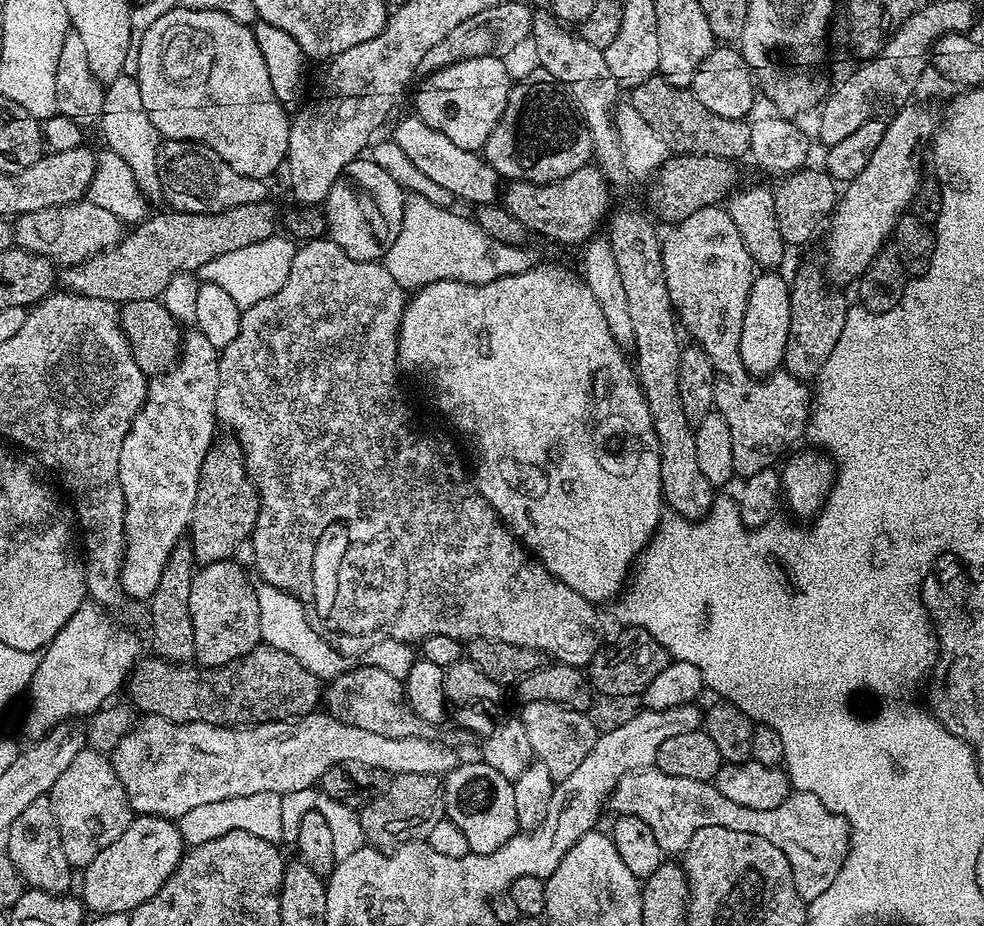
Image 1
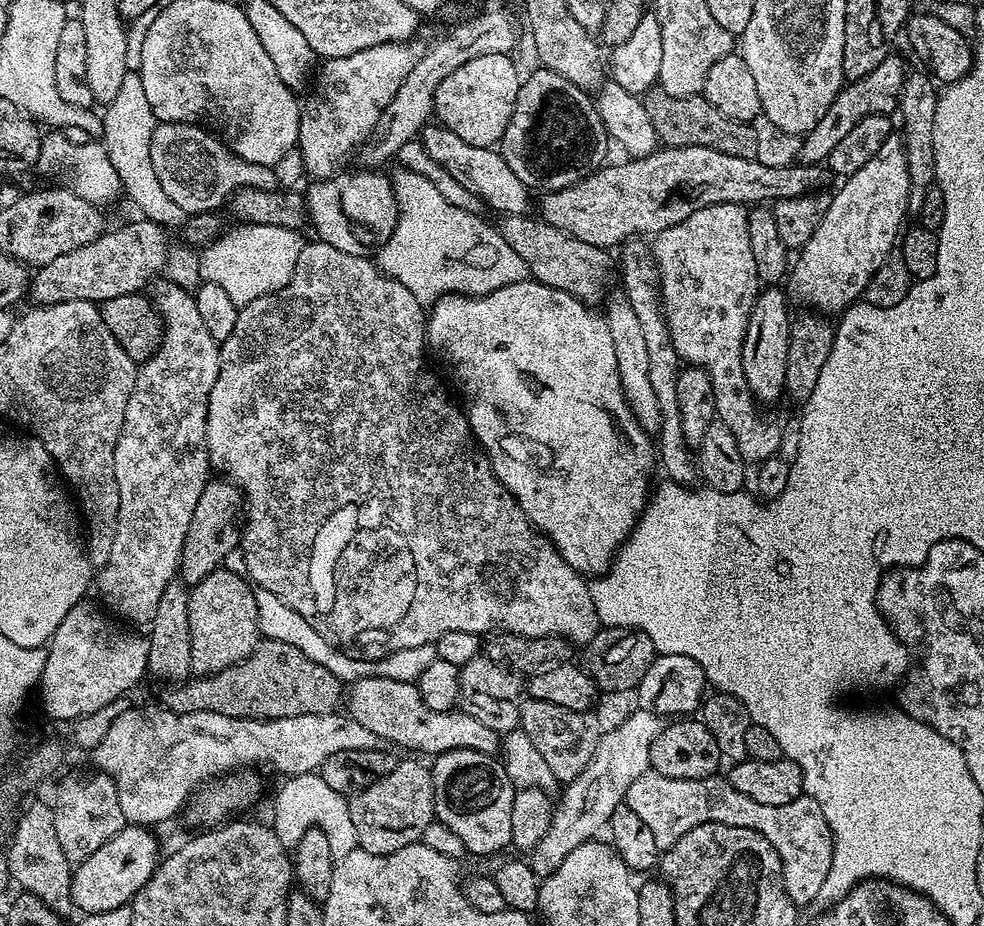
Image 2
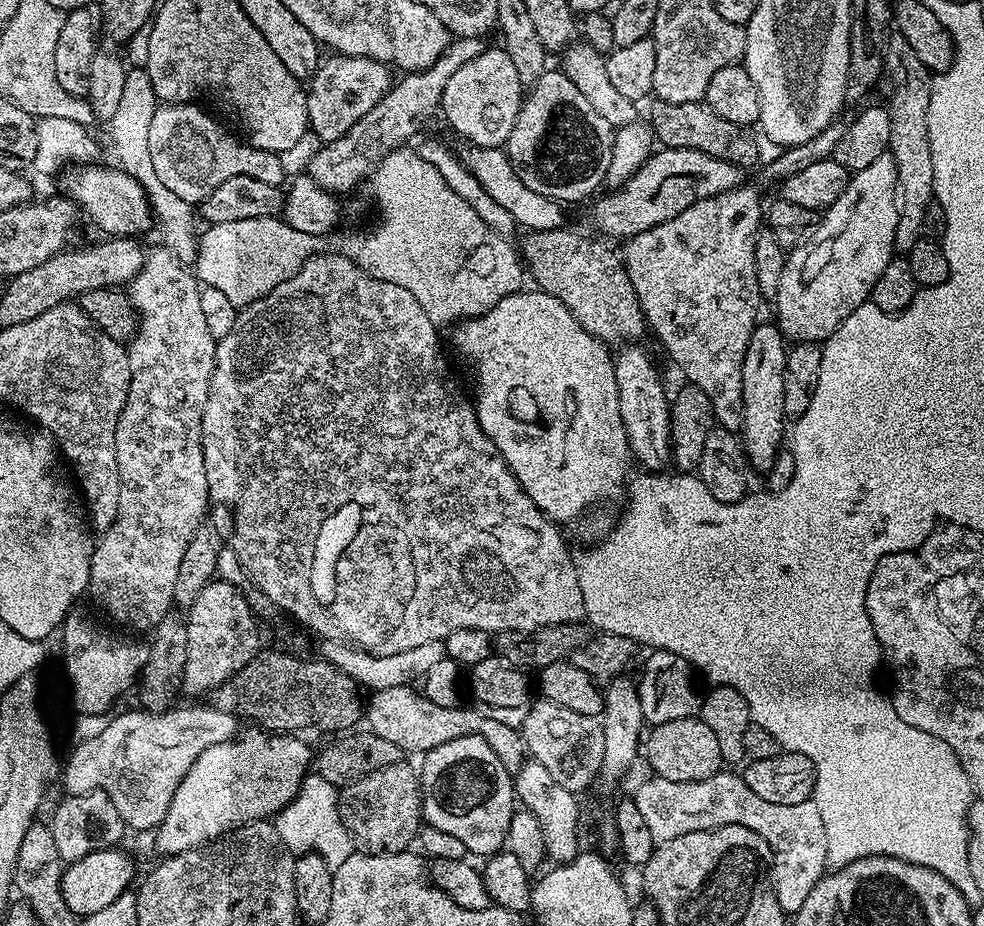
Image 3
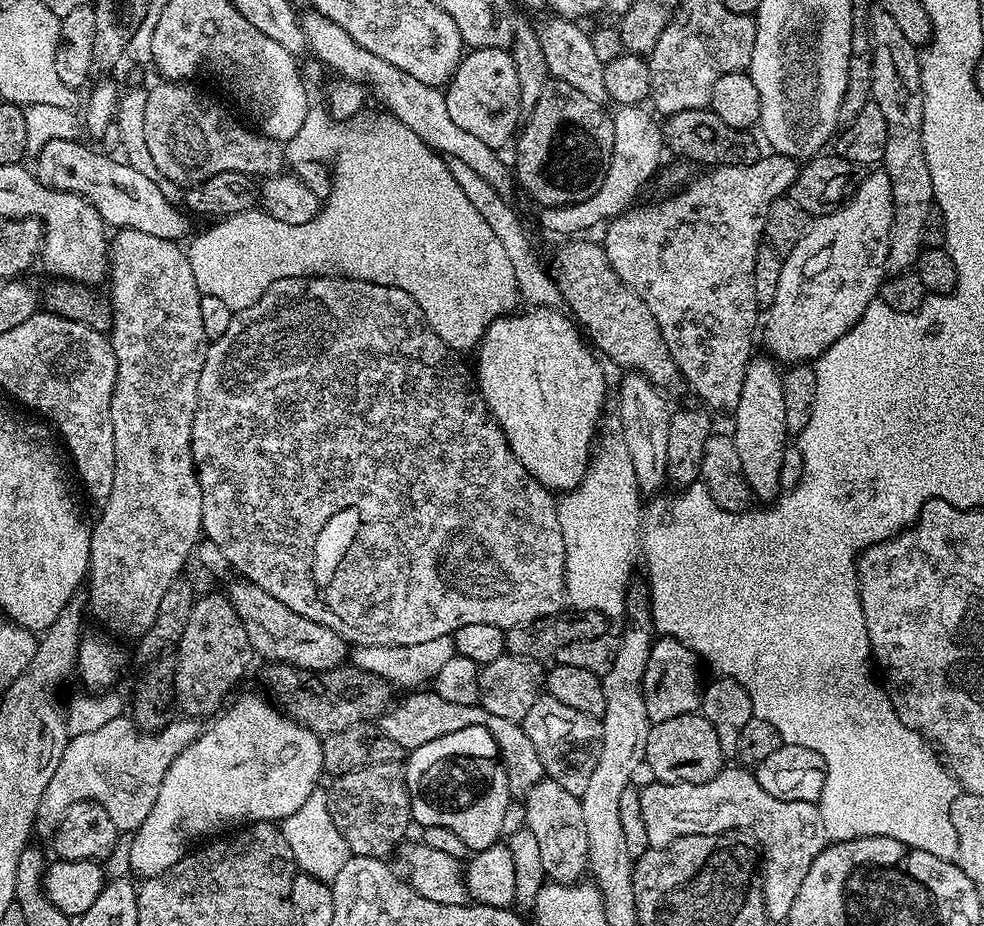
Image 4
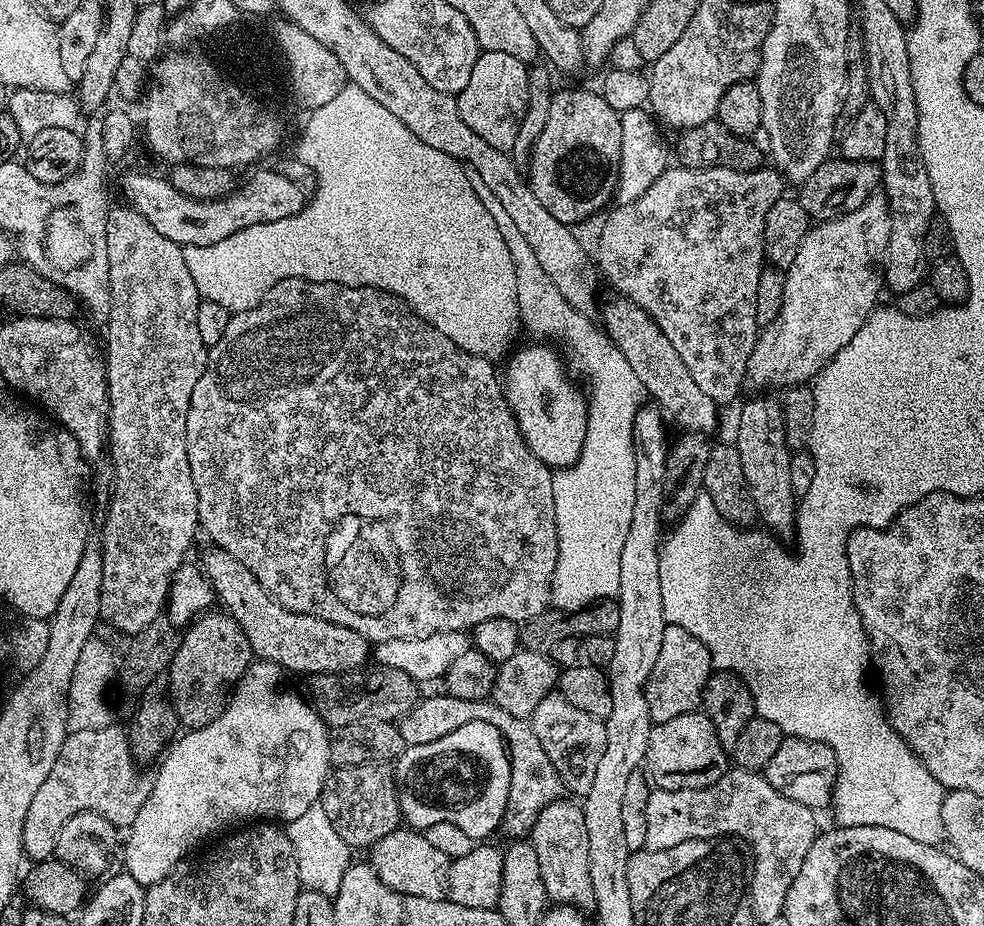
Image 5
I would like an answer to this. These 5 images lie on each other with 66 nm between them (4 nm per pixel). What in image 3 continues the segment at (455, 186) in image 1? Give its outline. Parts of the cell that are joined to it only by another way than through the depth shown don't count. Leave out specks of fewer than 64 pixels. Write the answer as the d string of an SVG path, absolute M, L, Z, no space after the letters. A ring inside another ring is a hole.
M465 147L465 151L460 154L460 159L468 169L479 180L479 184L483 187L490 198L509 211L510 216L514 218L517 225L524 230L541 232L542 230L554 230L565 227L564 220L565 209L559 201L552 201L545 195L535 194L534 190L526 186L509 161L507 153L500 148L486 147Z

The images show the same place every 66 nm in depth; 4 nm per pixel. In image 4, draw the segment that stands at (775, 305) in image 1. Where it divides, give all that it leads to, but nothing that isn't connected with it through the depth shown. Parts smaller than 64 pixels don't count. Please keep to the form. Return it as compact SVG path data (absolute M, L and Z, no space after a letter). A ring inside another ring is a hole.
M767 355L759 356L749 360L746 366L742 398L738 398L734 413L736 421L732 424L730 435L738 450L738 459L742 462L742 474L753 497L760 502L772 502L782 492L782 458L790 446L790 433L786 426L786 398L782 390L781 369L777 361Z

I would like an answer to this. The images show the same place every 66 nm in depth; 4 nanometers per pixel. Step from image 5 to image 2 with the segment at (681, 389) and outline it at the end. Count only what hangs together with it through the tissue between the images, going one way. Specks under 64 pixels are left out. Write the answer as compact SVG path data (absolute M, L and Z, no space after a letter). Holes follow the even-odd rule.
M532 214L505 215L500 221L500 236L510 246L510 250L514 250L514 254L518 254L518 258L528 264L531 279L554 290L562 290L589 306L596 306L603 298L604 287L608 284L608 271L614 268L613 257L611 260L608 257L611 255L605 249L590 246L590 242L578 242L578 238L567 236L562 230Z

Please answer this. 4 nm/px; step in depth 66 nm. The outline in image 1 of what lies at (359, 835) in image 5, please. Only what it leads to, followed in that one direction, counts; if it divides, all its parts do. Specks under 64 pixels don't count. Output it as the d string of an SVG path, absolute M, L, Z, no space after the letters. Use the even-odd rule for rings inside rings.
M430 774L392 776L386 791L363 805L358 815L364 839L371 847L391 850L401 848L403 844L427 841L430 830L434 830L434 826L445 819L444 785L441 777Z

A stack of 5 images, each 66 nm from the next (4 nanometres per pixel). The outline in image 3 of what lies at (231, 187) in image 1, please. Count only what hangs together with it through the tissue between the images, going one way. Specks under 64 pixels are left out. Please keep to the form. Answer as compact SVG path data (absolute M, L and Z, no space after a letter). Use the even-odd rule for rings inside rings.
M196 102L161 103L150 119L151 161L154 162L154 171L159 181L170 190L172 196L182 198L182 202L187 204L199 206L229 178L258 178L258 182L270 182L277 186L285 183L286 164L277 153L263 152L253 148L239 135L231 136L210 113L200 108L203 107Z

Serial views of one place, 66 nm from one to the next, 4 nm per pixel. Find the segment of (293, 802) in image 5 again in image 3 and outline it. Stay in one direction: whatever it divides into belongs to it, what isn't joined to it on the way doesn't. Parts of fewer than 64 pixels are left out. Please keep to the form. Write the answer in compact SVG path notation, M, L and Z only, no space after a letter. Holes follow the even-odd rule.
M241 731L235 738L198 754L182 782L178 782L178 790L174 790L174 798L159 828L155 829L160 854L177 856L211 840L219 840L243 824L268 820L295 798L300 784L309 775L313 749L308 749L292 734L255 731Z

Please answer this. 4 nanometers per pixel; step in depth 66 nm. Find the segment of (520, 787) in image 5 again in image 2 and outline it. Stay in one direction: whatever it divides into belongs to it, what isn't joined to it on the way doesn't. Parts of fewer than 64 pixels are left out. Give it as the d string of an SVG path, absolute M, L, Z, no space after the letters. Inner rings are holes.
M363 676L360 680L351 681L349 688L352 689L349 692L347 689L346 692L347 715L351 716L354 722L358 722L358 726L366 726L366 730L370 730L370 734L377 736L385 745L397 744L400 748L409 748L412 751L409 753L419 754L421 757L428 756L424 758L435 758L444 752L462 750L463 748L489 754L496 754L501 751L501 733L490 730L490 726L486 726L486 722L478 722L478 718L466 714L463 710L450 712L430 710L422 702L420 689L413 682L398 682L392 678L382 678L381 676Z

